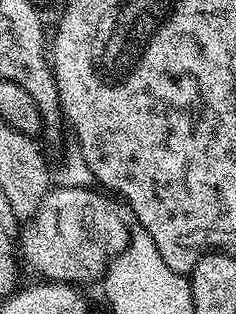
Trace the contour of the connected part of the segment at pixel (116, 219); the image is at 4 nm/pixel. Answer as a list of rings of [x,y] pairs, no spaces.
[[[52,187],[41,207],[37,207],[30,221],[22,226],[17,249],[22,264],[40,273],[43,276],[40,278],[51,283],[84,287],[90,281],[98,282],[107,272],[112,257],[125,251],[127,240],[131,238],[127,221],[129,217],[124,206],[114,196],[98,188]]]

